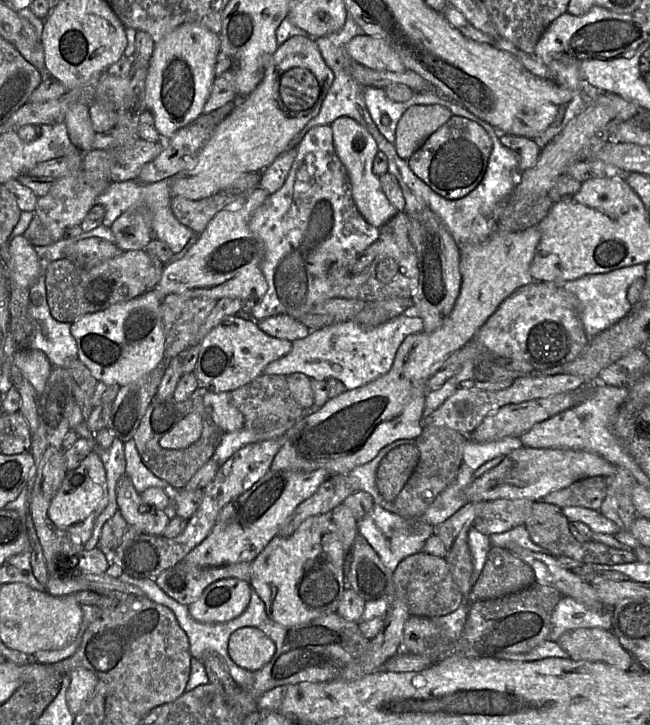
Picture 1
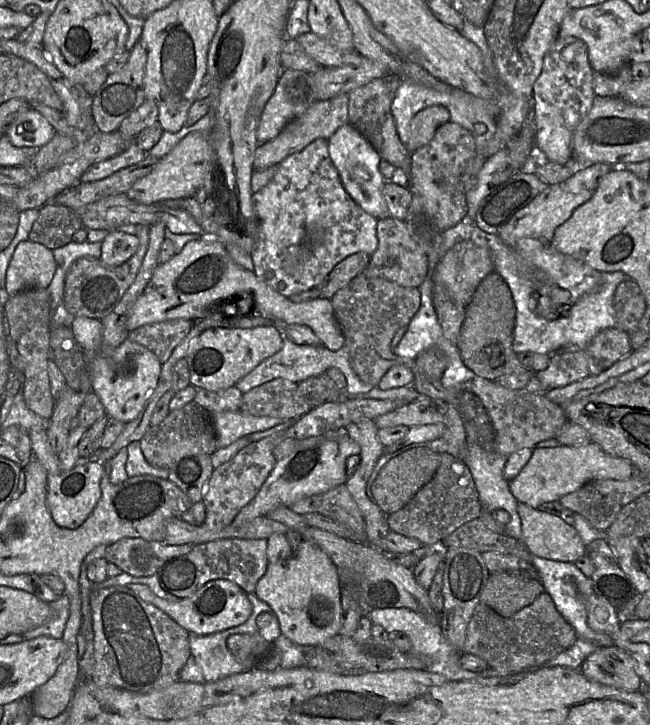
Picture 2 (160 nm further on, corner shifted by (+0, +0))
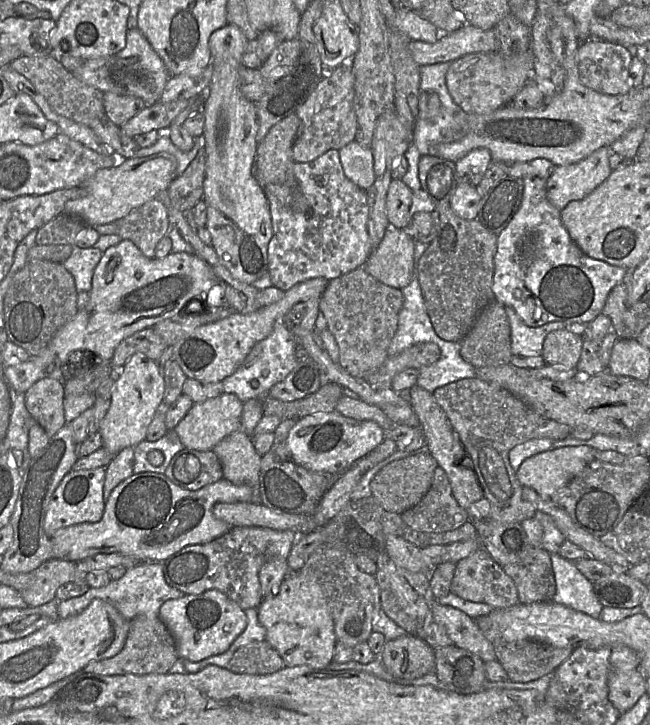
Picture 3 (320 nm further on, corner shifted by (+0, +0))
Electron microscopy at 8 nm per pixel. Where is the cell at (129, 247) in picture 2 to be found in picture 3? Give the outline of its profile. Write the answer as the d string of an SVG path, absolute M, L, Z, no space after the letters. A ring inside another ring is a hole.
M123 239L103 252L94 270L87 305L79 309L76 315L55 333L47 347L40 353L31 355L27 361L5 365L4 377L8 387L25 394L42 378L53 376L60 379L58 369L67 363L71 354L76 352L86 353L95 362L110 362L118 345L128 336L185 312L186 307L191 308L193 302L201 296L206 298L207 304L204 306L208 309L209 305L214 306L214 296L218 294L221 293L209 267L197 255L178 252L170 253L162 259L151 259L145 257L132 241Z

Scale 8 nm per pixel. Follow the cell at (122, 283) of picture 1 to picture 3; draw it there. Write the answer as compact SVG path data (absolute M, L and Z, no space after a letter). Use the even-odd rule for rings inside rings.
M159 198L151 199L116 221L117 235L132 241L147 258L154 258L159 241L170 229L168 212Z

